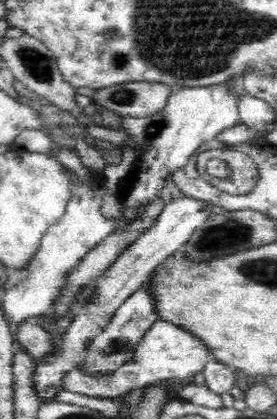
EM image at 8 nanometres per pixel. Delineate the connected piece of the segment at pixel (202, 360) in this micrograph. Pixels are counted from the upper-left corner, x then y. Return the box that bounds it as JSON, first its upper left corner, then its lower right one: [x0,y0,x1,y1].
[61,319,213,398]

